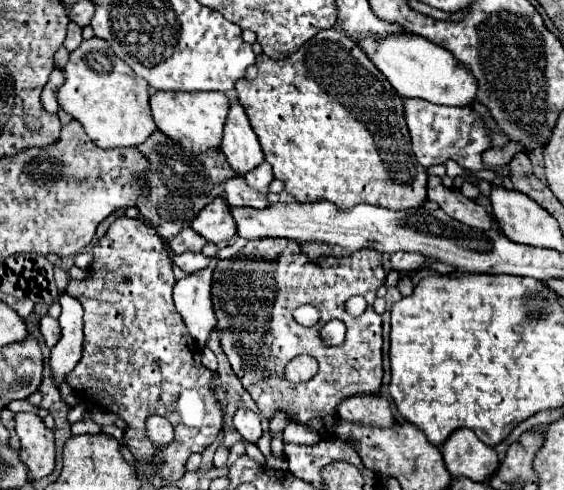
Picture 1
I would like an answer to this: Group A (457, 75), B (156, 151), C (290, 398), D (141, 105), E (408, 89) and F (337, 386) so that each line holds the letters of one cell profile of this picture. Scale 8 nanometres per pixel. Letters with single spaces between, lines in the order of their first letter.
A E
B
C F
D

